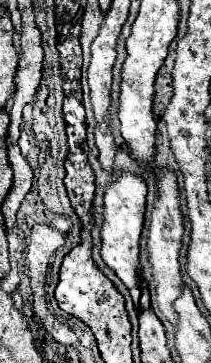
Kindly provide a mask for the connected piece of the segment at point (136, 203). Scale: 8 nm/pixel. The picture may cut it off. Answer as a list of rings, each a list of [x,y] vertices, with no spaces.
[[[124,172],[116,182],[112,182],[104,196],[104,226],[102,226],[102,258],[110,270],[126,284],[130,296],[134,298],[134,306],[138,308],[140,300],[140,234],[144,226],[144,210],[146,210],[146,184],[140,176]]]

